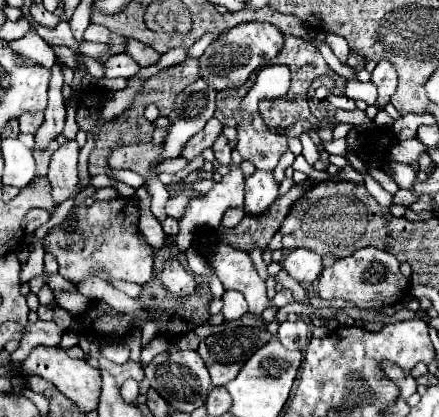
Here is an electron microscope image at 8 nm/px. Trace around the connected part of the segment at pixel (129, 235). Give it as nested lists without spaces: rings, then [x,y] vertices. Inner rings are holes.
[[[117,196],[111,200],[97,200],[91,208],[81,204],[67,214],[67,218],[61,226],[55,226],[49,230],[49,234],[43,238],[43,248],[47,254],[51,252],[57,258],[59,274],[71,282],[87,280],[87,278],[95,276],[95,272],[105,272],[109,278],[135,282],[135,284],[143,286],[143,284],[155,280],[154,255],[152,247],[139,234],[139,218],[141,218],[141,208],[139,208],[137,198]]]

